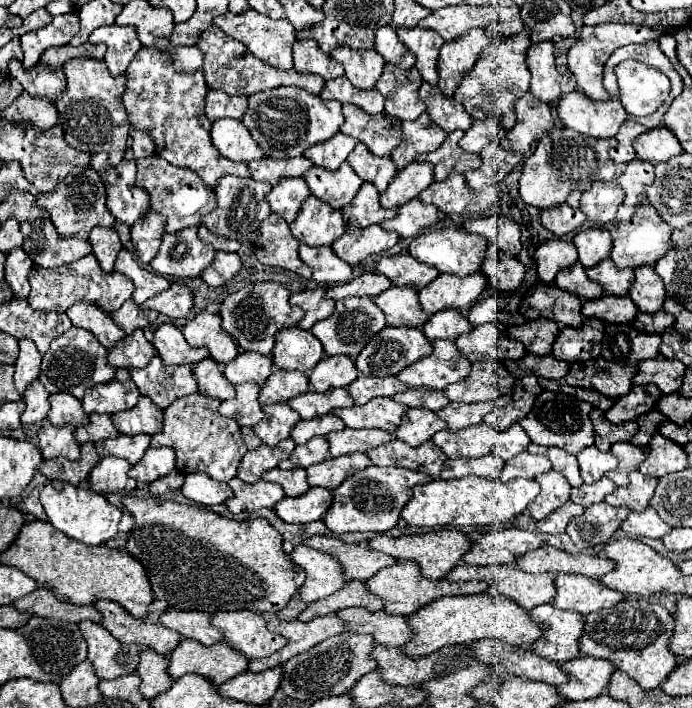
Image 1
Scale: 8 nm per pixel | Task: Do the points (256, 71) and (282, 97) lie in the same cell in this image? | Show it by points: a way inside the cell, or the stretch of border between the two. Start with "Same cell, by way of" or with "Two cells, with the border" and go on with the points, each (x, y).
Two cells, with the border (248, 97), (265, 90), (272, 90), (283, 86), (304, 88), (313, 96), (320, 96)

